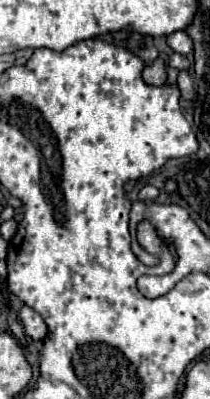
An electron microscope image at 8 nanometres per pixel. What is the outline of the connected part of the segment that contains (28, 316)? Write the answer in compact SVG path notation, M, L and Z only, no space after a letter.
M22 307L20 311L20 319L22 319L22 325L24 325L24 333L28 337L32 337L34 341L44 341L46 333L48 333L48 327L44 323L44 319L30 307Z

